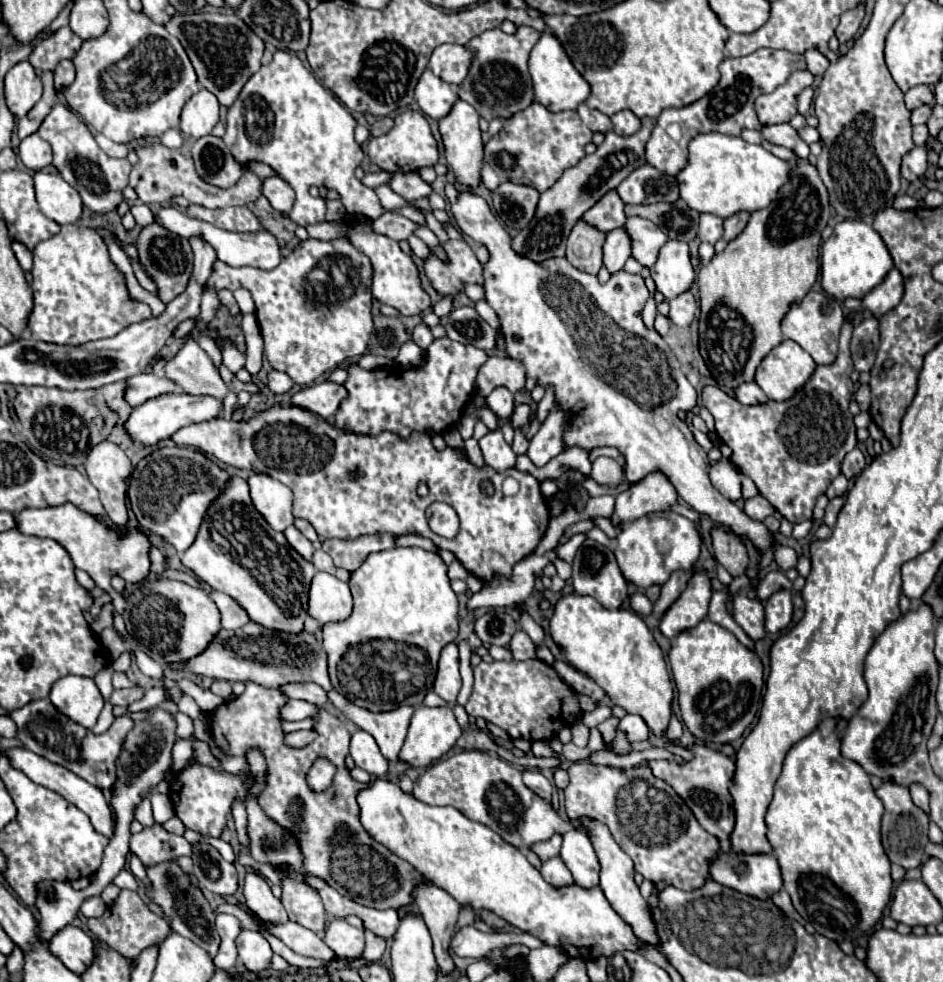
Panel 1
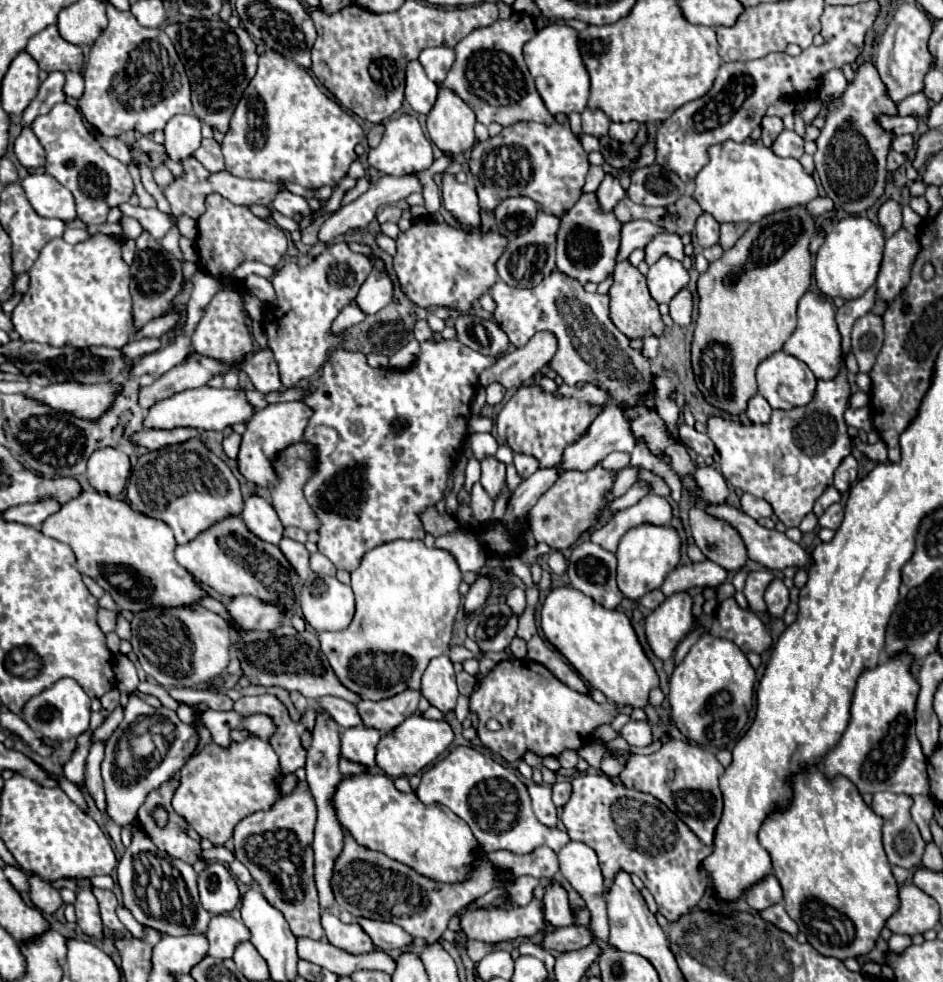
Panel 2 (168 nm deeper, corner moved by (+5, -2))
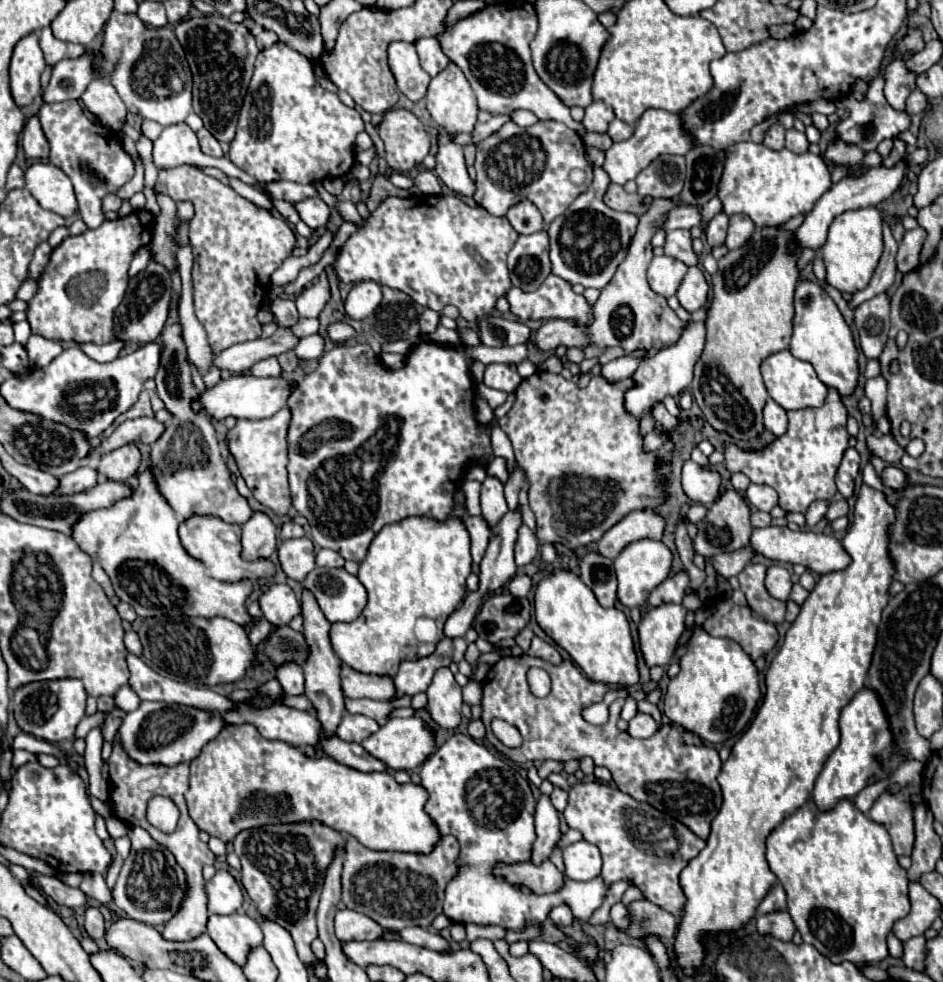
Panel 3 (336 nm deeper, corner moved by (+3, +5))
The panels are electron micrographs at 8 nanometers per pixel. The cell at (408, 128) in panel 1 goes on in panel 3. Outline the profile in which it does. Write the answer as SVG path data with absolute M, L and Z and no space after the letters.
M406 109L384 113L378 133L386 145L386 163L396 171L410 171L430 153L430 135L422 121Z

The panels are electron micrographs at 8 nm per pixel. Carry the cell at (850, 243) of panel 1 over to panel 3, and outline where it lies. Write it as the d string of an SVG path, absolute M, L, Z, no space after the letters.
M862 207L840 213L828 231L828 241L822 245L822 259L826 265L826 281L838 291L856 293L864 289L882 255L882 215L876 207Z

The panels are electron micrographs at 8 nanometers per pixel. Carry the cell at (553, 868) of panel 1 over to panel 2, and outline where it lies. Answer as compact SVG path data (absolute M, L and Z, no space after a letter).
M552 878L552 882L546 886L546 892L544 892L544 918L550 924L554 924L556 928L572 926L572 922L574 922L570 902L568 902L568 892L560 884L558 878Z

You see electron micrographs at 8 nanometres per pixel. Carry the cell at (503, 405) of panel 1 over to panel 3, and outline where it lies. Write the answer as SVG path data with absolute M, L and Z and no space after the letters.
M494 363L494 365L488 365L484 371L484 385L506 393L512 393L520 385L520 381L522 377L516 371L512 371L508 365Z

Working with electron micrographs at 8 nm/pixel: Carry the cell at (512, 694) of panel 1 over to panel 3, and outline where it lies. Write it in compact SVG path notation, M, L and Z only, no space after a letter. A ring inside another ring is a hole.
M520 655L520 657L506 657L504 661L500 663L506 663L506 669L504 671L498 671L496 667L488 673L486 681L484 681L484 687L482 687L482 723L486 725L486 739L502 753L506 755L508 759L512 759L514 763L524 763L524 761L548 761L548 759L554 759L554 761L570 761L570 759L582 759L582 757L592 757L594 759L594 765L602 765L606 767L610 773L612 773L612 779L614 779L614 785L634 797L636 801L642 801L642 803L648 803L648 805L654 805L654 809L658 811L664 811L668 813L670 817L674 817L676 821L684 823L692 833L696 833L700 839L708 839L710 835L710 823L712 819L716 817L720 805L722 805L722 791L720 791L720 785L716 781L718 773L720 773L720 757L718 757L718 751L710 745L686 745L686 743L678 743L678 727L674 725L662 725L654 737L648 737L648 739L634 739L630 737L630 733L626 731L620 731L616 727L616 721L612 721L612 717L620 717L620 711L622 711L622 705L624 705L624 699L616 699L612 705L610 705L610 719L606 725L590 725L582 719L582 709L592 705L592 703L598 703L602 701L602 697L610 691L610 685L606 683L598 683L598 681L590 681L572 661L562 661L560 665L552 665L552 663L546 663L538 657L530 657L530 655ZM530 667L540 667L544 669L550 679L552 679L552 693L544 699L538 699L530 693L528 689L528 681L526 681L526 673ZM492 719L504 719L508 721L510 725L514 725L520 735L522 735L522 745L518 749L510 749L506 745L502 745L494 733L490 731L490 723Z

